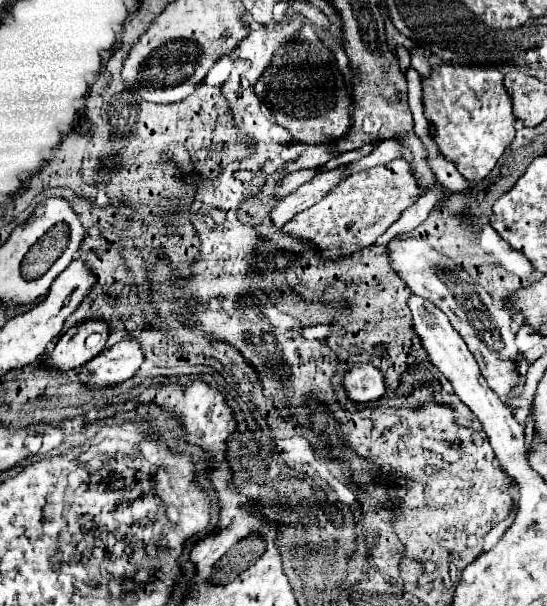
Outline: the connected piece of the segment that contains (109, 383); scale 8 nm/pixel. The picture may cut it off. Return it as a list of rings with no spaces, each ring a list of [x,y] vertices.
[[[121,341],[101,355],[93,357],[79,371],[79,381],[87,389],[95,387],[115,387],[131,379],[139,365],[143,363],[143,353],[137,341]]]

